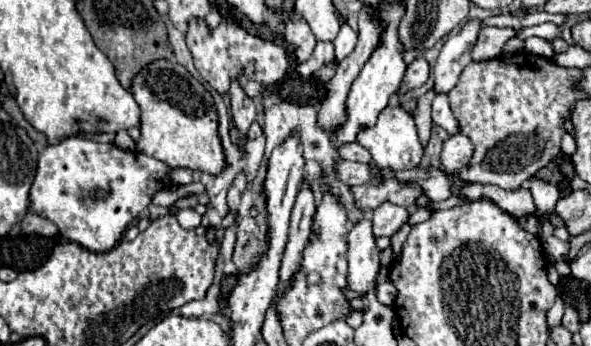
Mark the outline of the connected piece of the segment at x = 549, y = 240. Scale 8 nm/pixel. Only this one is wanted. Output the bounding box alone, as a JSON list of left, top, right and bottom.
[538,216,568,260]

